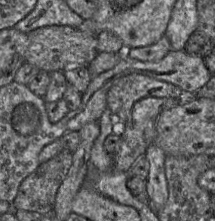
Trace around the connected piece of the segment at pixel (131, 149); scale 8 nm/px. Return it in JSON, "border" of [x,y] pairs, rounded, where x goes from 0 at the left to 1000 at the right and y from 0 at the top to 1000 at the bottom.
{"border":[[[684,439],[637,457],[577,557],[549,683],[526,697],[526,765],[595,783],[642,715],[712,647],[726,557],[763,498],[833,475],[856,448]]]}

